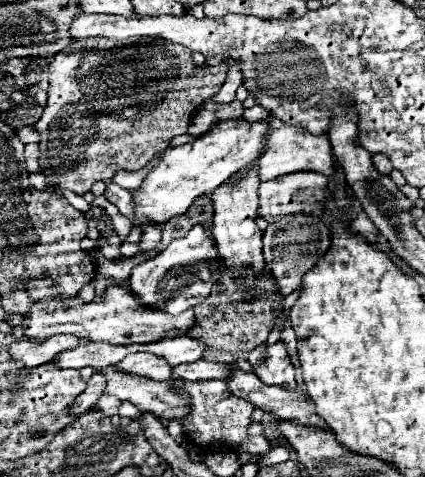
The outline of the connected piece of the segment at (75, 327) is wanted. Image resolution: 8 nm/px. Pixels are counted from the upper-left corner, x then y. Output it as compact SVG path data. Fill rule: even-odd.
M30 279L24 283L24 289L30 291L34 305L24 315L24 333L28 337L46 339L58 333L76 335L88 341L102 341L112 345L122 343L148 343L158 341L162 337L178 337L186 335L190 325L194 325L192 309L172 317L160 309L142 309L138 305L138 297L134 297L128 289L118 285L108 285L102 297L94 297L92 301L82 301L80 297L62 297L54 289L52 279Z

